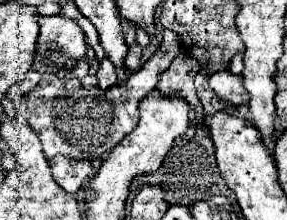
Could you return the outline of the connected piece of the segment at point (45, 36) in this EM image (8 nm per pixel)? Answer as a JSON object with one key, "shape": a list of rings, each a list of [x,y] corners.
{"shape":[[[41,17],[33,71],[57,73],[67,59],[85,57],[87,45],[81,27],[67,17]]]}

